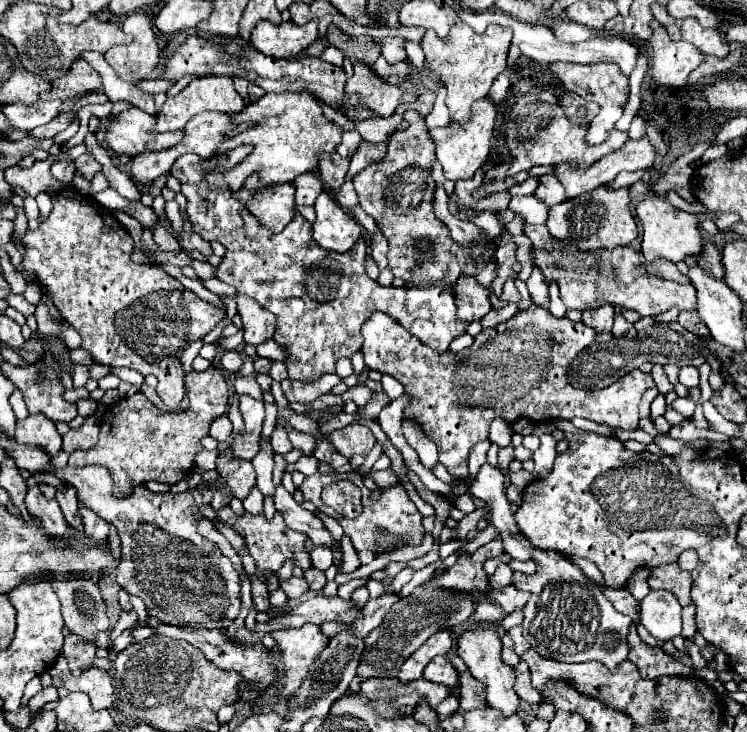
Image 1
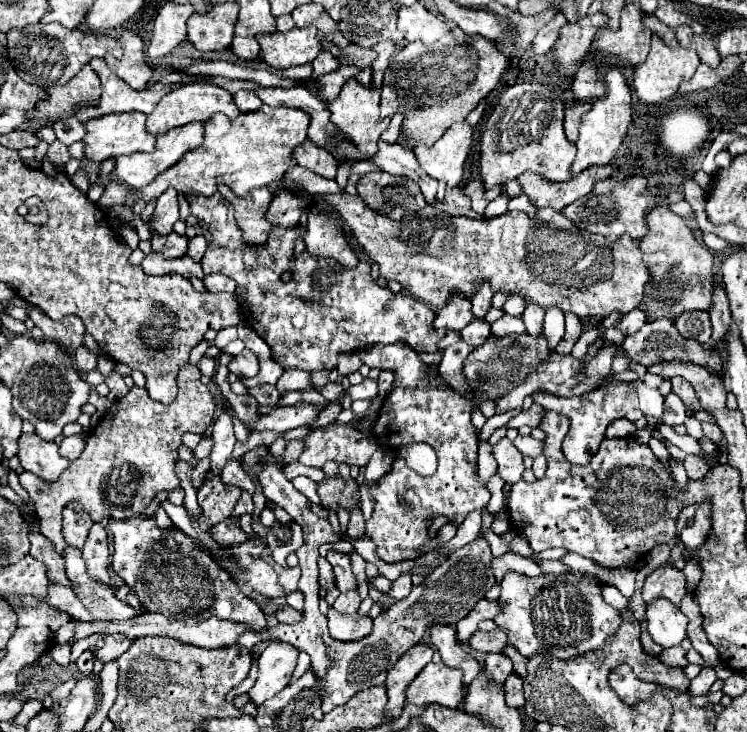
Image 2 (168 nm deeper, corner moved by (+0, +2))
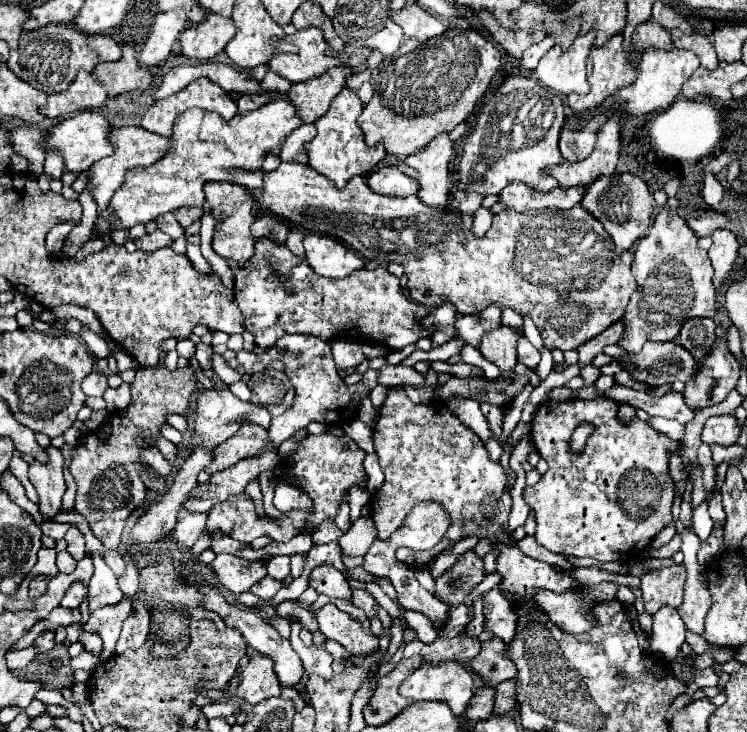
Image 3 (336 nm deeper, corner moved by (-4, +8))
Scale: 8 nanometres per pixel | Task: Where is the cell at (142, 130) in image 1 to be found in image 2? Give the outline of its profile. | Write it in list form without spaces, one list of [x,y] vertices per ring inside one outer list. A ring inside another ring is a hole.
[[[126,112],[126,114],[106,114],[100,118],[92,118],[84,122],[86,136],[82,138],[84,142],[84,156],[92,162],[102,162],[106,158],[116,158],[122,154],[132,154],[132,152],[152,152],[152,144],[156,138],[148,134],[146,130],[146,114],[140,112]]]

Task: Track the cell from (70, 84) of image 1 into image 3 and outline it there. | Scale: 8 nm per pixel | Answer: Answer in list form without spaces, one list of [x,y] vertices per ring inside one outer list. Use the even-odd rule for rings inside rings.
[[[80,70],[68,90],[48,94],[48,104],[40,112],[48,118],[68,118],[84,110],[100,108],[106,98],[108,94],[104,94],[104,86],[96,82],[94,74]]]

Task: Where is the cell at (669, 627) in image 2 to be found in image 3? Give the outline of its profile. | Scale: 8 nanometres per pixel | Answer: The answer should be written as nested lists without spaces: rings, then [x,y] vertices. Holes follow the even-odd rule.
[[[662,606],[654,616],[654,626],[652,626],[652,652],[664,656],[666,660],[672,660],[680,646],[684,644],[686,636],[686,624],[680,618],[676,608]]]

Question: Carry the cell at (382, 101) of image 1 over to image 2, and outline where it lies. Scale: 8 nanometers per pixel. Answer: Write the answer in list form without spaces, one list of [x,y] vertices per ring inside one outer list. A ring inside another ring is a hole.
[[[356,82],[344,84],[342,92],[338,94],[338,98],[332,104],[328,104],[330,122],[336,126],[336,132],[338,134],[328,142],[328,148],[326,150],[336,158],[338,166],[344,164],[344,162],[358,162],[358,160],[350,160],[344,152],[336,150],[336,142],[342,142],[342,140],[352,142],[368,160],[376,156],[380,134],[388,128],[388,122],[390,122],[390,118],[384,118],[384,120],[378,118],[378,108],[380,108],[380,94],[378,94],[378,90],[364,88],[362,84],[356,84]]]

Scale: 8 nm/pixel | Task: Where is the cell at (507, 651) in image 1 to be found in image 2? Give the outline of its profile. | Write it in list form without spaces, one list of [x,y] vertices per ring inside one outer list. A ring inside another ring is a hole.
[[[488,654],[484,660],[484,672],[492,682],[502,686],[512,672],[512,662],[510,658],[506,660],[504,654]]]

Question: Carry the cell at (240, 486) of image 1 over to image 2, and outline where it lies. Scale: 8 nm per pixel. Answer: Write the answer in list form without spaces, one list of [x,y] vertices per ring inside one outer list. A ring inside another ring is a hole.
[[[214,474],[210,480],[206,480],[200,490],[198,490],[198,506],[200,506],[200,516],[194,518],[194,524],[200,532],[210,530],[218,522],[226,520],[232,510],[236,500],[240,498],[240,488],[224,484],[218,474]]]

